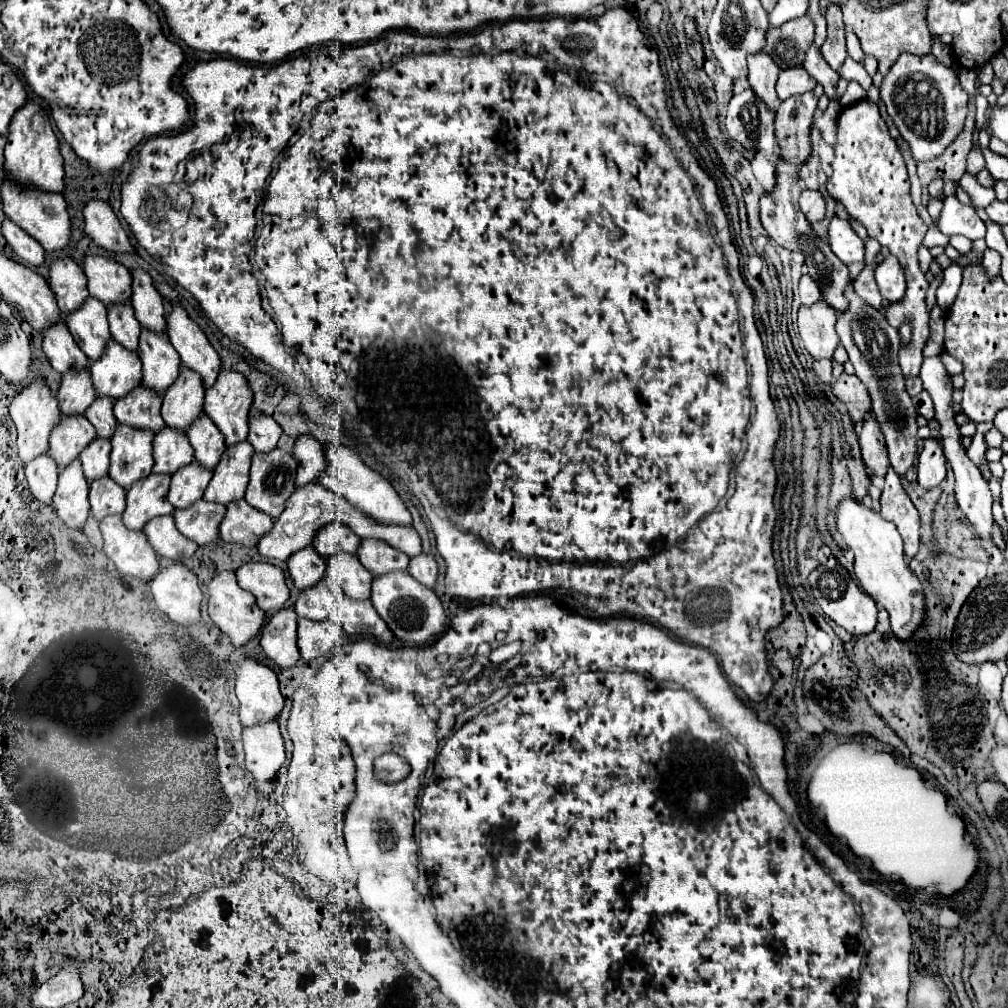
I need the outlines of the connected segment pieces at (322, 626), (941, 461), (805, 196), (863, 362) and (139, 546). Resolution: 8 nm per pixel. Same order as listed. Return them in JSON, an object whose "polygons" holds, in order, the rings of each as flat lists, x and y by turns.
{"polygons":[[[298,619,298,647,304,661,328,657,342,643,342,629,332,621]],[[928,437,918,457,918,483,924,489,938,487,946,477,946,457,942,445]],[[804,189,800,193,800,211,806,215,806,219,810,223,816,223,816,221,820,221,824,217,824,211,826,211,824,207,826,207,824,199,822,199,822,195,818,191]],[[852,285,846,291,846,297,850,301,850,307,846,313,838,315,836,331,840,335,840,343,846,347,850,361,856,369,856,375,866,385,870,399,872,399,872,413,876,415,876,421,880,423,880,429,886,439,886,449,890,455,892,469,904,477,910,467,914,467,914,461,918,457,918,423,916,423,916,409,912,405,912,399,906,391,906,379,900,371,898,363,898,351,900,351,900,337,898,331,882,317,880,311,864,303,852,289]],[[108,515,104,523,100,523,100,531,104,537,104,553,120,575,146,581,158,573,158,557,144,533,126,529,120,515]]]}

